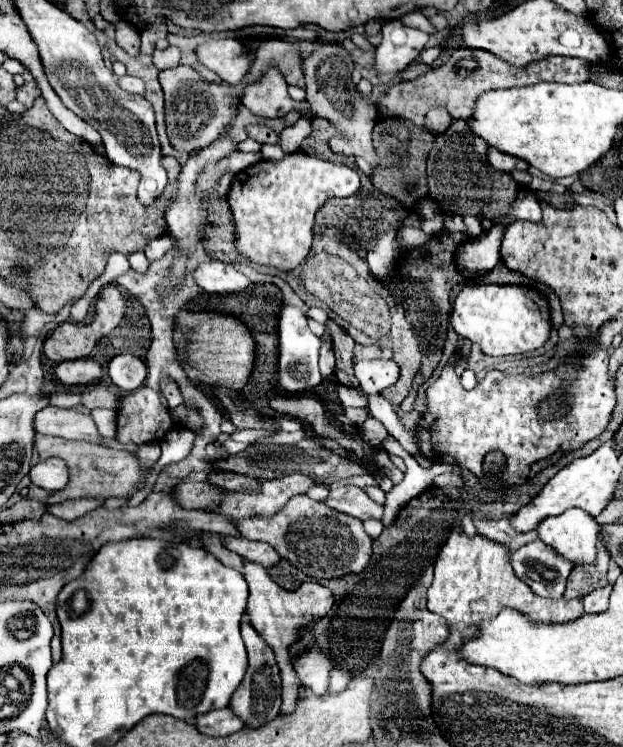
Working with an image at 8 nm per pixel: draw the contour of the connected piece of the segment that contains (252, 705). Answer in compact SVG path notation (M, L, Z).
M243 617L243 621L241 621L241 635L243 635L243 641L247 647L249 667L247 667L247 673L245 673L241 685L233 693L229 707L235 711L235 715L241 715L241 719L245 719L245 727L257 729L257 727L265 725L267 721L271 721L279 715L279 709L281 709L281 677L279 677L279 667L275 663L275 655L273 655L271 647L267 647L263 643L259 633L249 625L247 617Z

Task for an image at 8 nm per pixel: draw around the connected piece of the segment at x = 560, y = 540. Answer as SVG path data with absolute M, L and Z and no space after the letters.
M569 509L559 517L549 517L549 519L541 521L537 527L537 533L543 543L553 547L559 555L573 561L575 565L581 565L581 563L591 565L597 559L595 543L597 543L597 535L599 535L599 523L581 509Z

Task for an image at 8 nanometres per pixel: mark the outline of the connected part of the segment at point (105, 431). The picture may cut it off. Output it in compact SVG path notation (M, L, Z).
M95 409L95 411L91 411L91 417L103 437L115 437L117 413L113 409Z

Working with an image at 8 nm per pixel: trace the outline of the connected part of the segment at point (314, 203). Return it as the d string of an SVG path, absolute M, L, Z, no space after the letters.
M301 151L287 153L279 161L265 161L237 173L227 195L233 223L237 251L259 265L277 271L295 269L309 253L317 209L331 197L349 197L359 189L359 175L331 161Z

